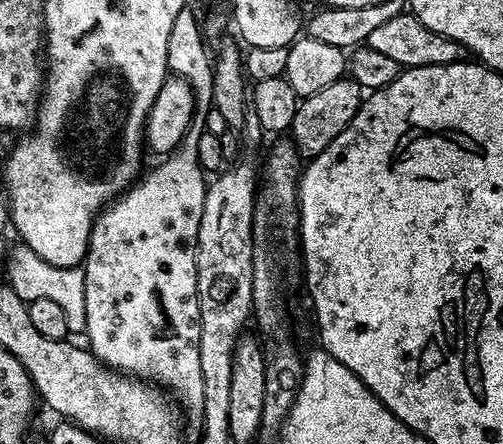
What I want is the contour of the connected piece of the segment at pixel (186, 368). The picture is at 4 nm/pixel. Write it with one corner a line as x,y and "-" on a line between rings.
185,145
159,162
162,163
107,205
92,225
88,254
82,261
86,344
108,368
166,389
186,408
189,420
199,425
203,421
204,380
200,367
197,240
208,182
196,157
195,145

